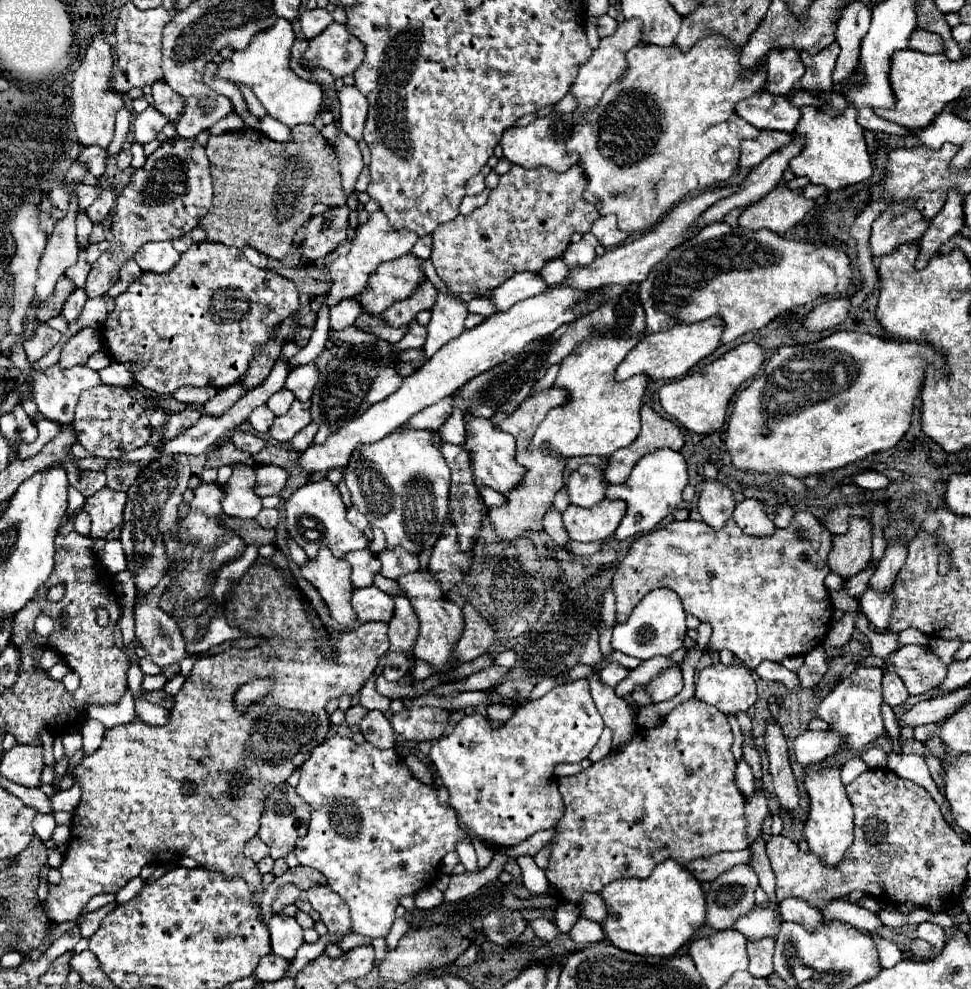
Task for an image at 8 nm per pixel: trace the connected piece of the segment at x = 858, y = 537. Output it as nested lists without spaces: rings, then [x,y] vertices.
[[[851,517],[849,529],[833,537],[829,567],[833,573],[849,579],[871,561],[871,523],[865,517]]]

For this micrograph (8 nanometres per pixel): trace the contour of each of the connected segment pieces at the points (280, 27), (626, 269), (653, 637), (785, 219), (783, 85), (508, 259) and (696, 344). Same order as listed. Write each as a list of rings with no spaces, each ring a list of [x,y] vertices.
[[[279,19],[273,27],[255,35],[245,51],[235,51],[231,59],[225,59],[217,71],[217,77],[229,79],[233,83],[247,83],[257,95],[261,105],[271,117],[285,123],[289,129],[305,123],[313,123],[323,109],[323,89],[319,83],[299,77],[291,67],[291,47],[295,43],[295,33],[291,23]]]
[[[723,187],[723,189],[715,189],[715,191],[705,191],[697,197],[691,197],[687,201],[681,201],[653,231],[633,239],[631,243],[625,243],[621,247],[615,247],[615,249],[609,249],[603,257],[595,257],[591,265],[585,265],[585,267],[571,267],[567,277],[563,279],[563,283],[555,285],[555,287],[563,287],[563,285],[569,285],[573,289],[581,289],[581,291],[593,291],[593,289],[599,289],[603,285],[609,285],[609,283],[619,283],[619,285],[627,285],[631,281],[637,281],[641,283],[643,279],[647,279],[649,275],[649,269],[653,265],[657,265],[671,249],[675,249],[683,235],[689,231],[689,227],[697,221],[697,217],[707,209],[711,207],[713,203],[717,203],[719,199],[735,193],[737,189],[735,187]]]
[[[653,589],[641,599],[641,603],[633,609],[631,617],[625,623],[617,623],[613,627],[611,645],[613,649],[623,651],[625,655],[645,661],[655,655],[669,655],[681,649],[685,633],[687,633],[685,611],[681,607],[681,599],[677,599],[677,593],[669,589]]]
[[[781,183],[761,201],[757,201],[741,213],[739,227],[785,233],[795,223],[799,223],[811,207],[813,201],[805,199],[801,189],[789,189]]]
[[[771,51],[767,59],[767,85],[765,91],[773,95],[787,95],[805,73],[799,51]]]
[[[579,163],[565,173],[549,171],[547,167],[525,169],[521,165],[513,165],[513,169],[503,175],[503,185],[497,185],[497,189],[491,191],[483,207],[475,209],[469,215],[457,215],[453,221],[433,231],[431,261],[437,269],[437,275],[453,293],[485,295],[487,291],[499,287],[503,281],[507,281],[515,273],[521,273],[521,271],[539,273],[539,269],[547,261],[563,257],[565,249],[571,243],[573,233],[589,233],[591,225],[601,217],[599,211],[583,199],[585,187],[587,187],[587,179]]]
[[[705,319],[701,323],[677,323],[677,327],[671,327],[661,333],[651,333],[639,339],[639,343],[629,351],[629,355],[623,359],[623,363],[615,371],[617,381],[625,381],[633,375],[647,375],[649,379],[679,379],[683,377],[693,365],[697,365],[703,357],[711,355],[719,345],[719,337],[723,331],[721,319]]]

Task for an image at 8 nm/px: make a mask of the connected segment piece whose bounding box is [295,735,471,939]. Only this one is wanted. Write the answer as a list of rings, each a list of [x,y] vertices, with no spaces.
[[[329,737],[325,739],[321,745],[317,745],[309,759],[299,767],[301,771],[301,779],[299,779],[299,785],[297,785],[297,793],[303,797],[303,801],[309,803],[311,807],[311,821],[309,821],[309,833],[305,837],[301,837],[297,841],[297,847],[295,847],[295,855],[299,859],[299,865],[305,865],[305,867],[313,867],[317,871],[321,871],[325,877],[327,877],[327,883],[329,887],[339,893],[345,903],[349,905],[351,909],[351,929],[349,933],[355,933],[355,935],[363,935],[363,937],[369,937],[369,939],[377,939],[377,937],[387,937],[393,921],[395,921],[395,909],[397,909],[397,903],[401,897],[405,895],[415,895],[419,889],[425,889],[429,885],[435,883],[435,879],[439,877],[439,867],[441,867],[441,859],[445,853],[449,851],[455,851],[455,845],[459,841],[471,841],[471,837],[459,827],[457,823],[457,813],[453,811],[453,807],[449,805],[443,805],[437,801],[437,789],[431,787],[431,785],[425,785],[421,783],[419,779],[415,779],[411,775],[411,771],[407,769],[405,765],[405,759],[399,757],[399,753],[395,749],[377,749],[373,747],[371,743],[363,743],[363,745],[357,745],[355,741],[351,739],[345,739],[345,737]]]

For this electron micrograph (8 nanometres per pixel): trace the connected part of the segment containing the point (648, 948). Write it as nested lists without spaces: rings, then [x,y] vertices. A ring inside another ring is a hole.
[[[665,859],[659,863],[653,873],[647,879],[619,879],[609,883],[603,891],[601,897],[607,905],[607,919],[601,923],[607,939],[629,953],[635,955],[661,955],[669,957],[675,955],[697,931],[697,927],[705,925],[705,895],[699,885],[699,881],[677,861]]]

